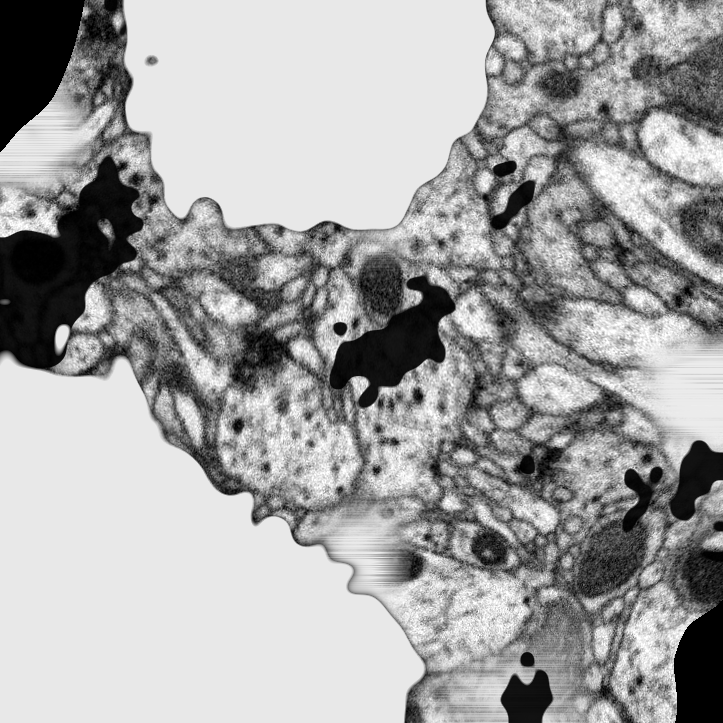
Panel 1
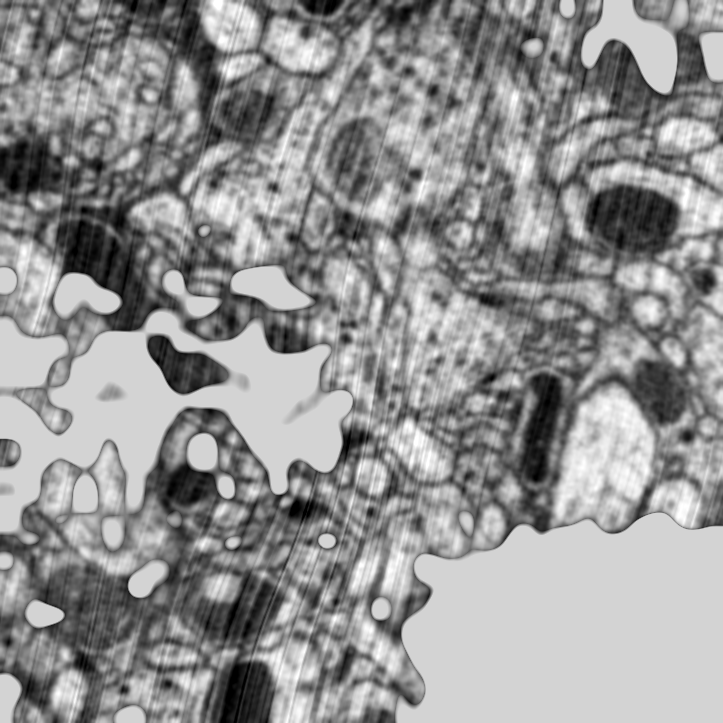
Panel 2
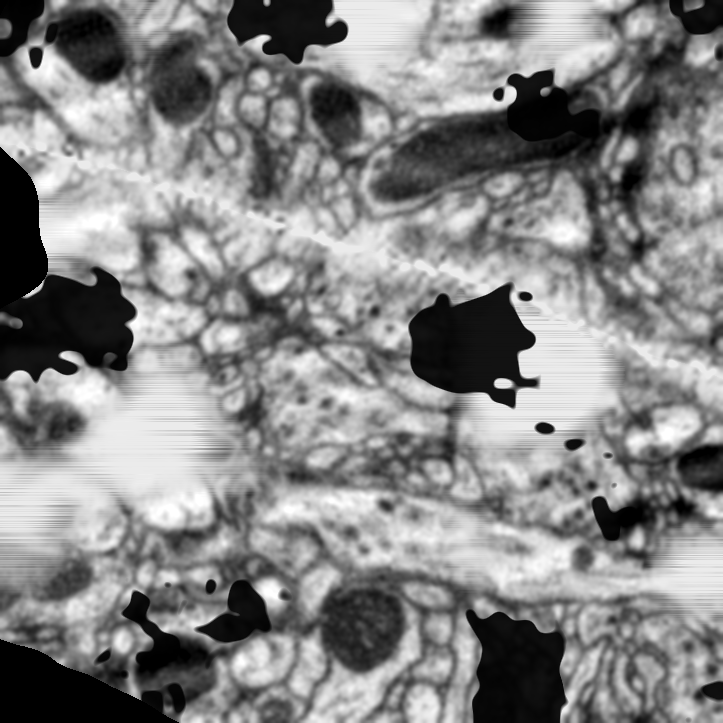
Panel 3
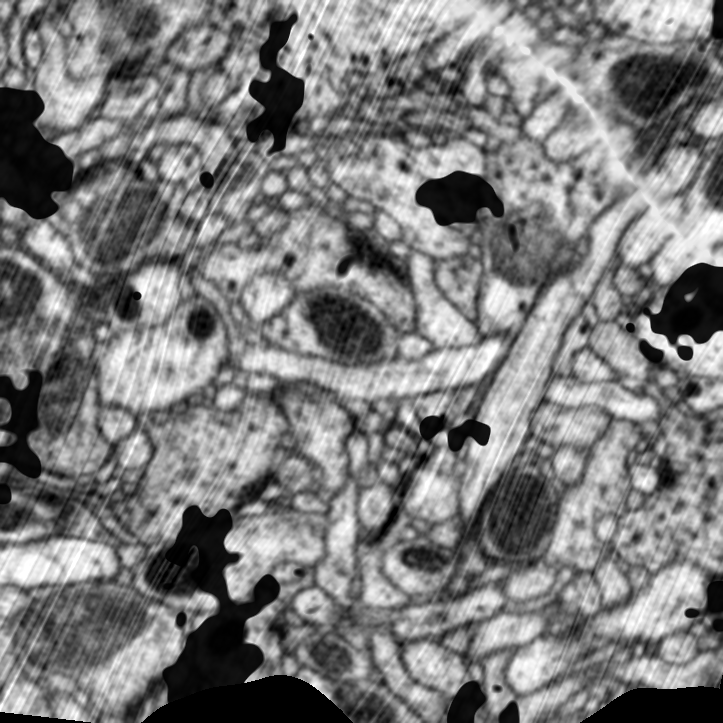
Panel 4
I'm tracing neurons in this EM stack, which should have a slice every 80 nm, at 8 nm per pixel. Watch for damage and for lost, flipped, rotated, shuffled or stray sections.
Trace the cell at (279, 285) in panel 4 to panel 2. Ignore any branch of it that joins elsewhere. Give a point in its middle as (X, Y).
(425, 456)

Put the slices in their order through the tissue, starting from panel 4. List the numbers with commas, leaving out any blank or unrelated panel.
4, 1, 2, 3

